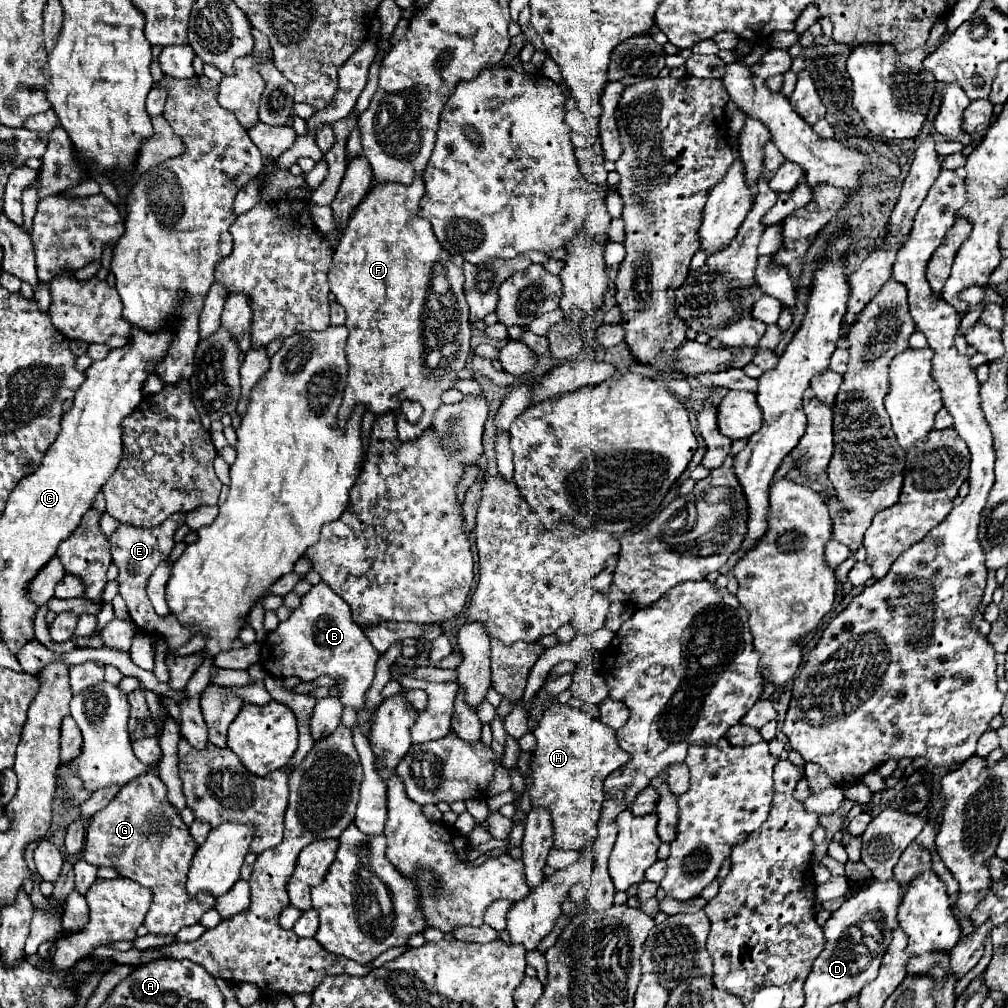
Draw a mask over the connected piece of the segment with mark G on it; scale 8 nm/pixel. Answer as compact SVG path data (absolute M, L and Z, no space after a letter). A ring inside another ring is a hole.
M153 770L125 784L117 798L91 818L83 860L97 868L111 866L121 878L135 880L149 888L153 892L153 904L147 912L145 926L151 934L177 934L181 928L197 924L201 916L215 906L213 896L205 896L205 892L201 892L201 896L189 896L185 888L187 870L197 848L181 814L167 800L165 784Z

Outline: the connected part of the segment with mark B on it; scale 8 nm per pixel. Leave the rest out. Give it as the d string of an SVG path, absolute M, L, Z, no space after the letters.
M319 582L313 586L309 594L303 596L303 602L293 614L277 626L277 630L269 632L267 638L261 644L261 666L275 678L289 678L297 676L301 682L311 682L323 674L329 674L339 680L337 688L340 691L340 701L344 707L352 708L356 713L365 705L365 692L369 690L375 674L375 662L379 660L379 654L375 656L375 648L371 646L369 638L363 634L363 630L353 622L349 604L337 596L325 582Z

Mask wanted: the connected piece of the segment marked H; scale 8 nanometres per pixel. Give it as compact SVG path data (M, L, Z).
M551 700L533 728L533 736L537 738L537 746L531 760L531 778L533 784L527 790L531 808L547 808L551 812L553 824L553 848L559 850L581 850L597 838L597 820L601 816L603 806L603 782L615 770L627 766L631 762L629 752L623 752L617 744L615 730L605 726L599 720L589 718L581 708L571 708L569 704L559 704Z

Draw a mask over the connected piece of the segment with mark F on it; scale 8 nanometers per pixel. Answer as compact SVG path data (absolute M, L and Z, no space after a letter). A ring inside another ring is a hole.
M417 178L411 186L403 186L403 184L375 184L371 188L371 192L363 198L363 202L353 210L349 222L343 226L341 236L339 236L339 246L337 252L333 254L333 264L329 268L329 284L331 284L331 292L335 294L337 302L345 308L347 312L347 330L349 330L349 338L347 338L347 348L345 348L345 356L347 356L347 384L343 392L343 401L339 406L339 426L343 428L345 422L349 420L349 416L353 414L355 406L365 406L367 412L371 412L373 416L383 416L387 412L395 414L395 422L397 422L397 438L401 442L409 442L409 440L417 440L417 436L421 436L421 432L425 432L425 428L429 428L429 424L433 422L433 412L443 404L441 394L445 390L453 388L453 382L457 380L457 372L465 368L465 362L469 358L469 338L471 338L471 326L469 326L469 306L465 302L463 296L463 258L457 254L449 254L445 252L445 248L441 248L441 244L435 240L435 234L431 230L431 224L421 220L417 216L419 212L419 200L425 192L423 180ZM405 400L415 400L423 406L423 416L417 424L411 424L405 420L405 416L401 414L401 402Z

